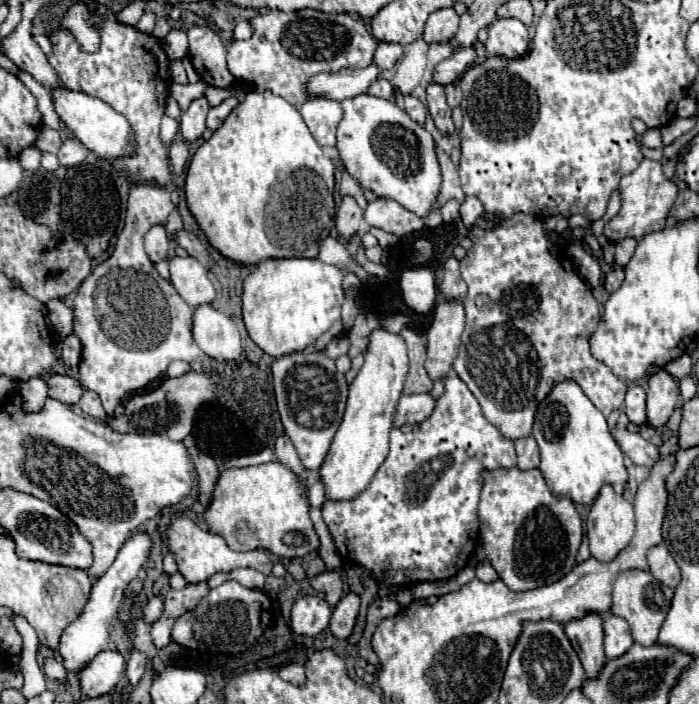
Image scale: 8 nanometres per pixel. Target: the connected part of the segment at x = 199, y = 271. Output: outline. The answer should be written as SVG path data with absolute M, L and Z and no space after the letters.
M173 257L169 263L171 283L177 293L189 303L189 307L197 309L199 305L215 301L215 287L207 277L207 269L197 263L193 257Z

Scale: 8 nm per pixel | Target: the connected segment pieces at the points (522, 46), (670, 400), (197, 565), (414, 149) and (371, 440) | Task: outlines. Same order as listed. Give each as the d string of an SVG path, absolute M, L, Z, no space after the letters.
M495 19L487 31L489 39L485 43L485 49L489 55L515 59L521 57L529 47L527 25L519 19Z
M663 369L659 373L653 373L649 377L649 389L647 389L647 423L653 429L667 425L677 405L677 399L679 399L677 381Z
M185 515L173 519L173 523L167 529L169 539L169 551L175 553L175 559L179 563L181 575L187 579L187 583L203 583L215 573L229 573L239 567L251 567L255 571L261 571L263 575L269 575L269 553L265 549L255 551L233 551L225 543L221 535L215 535L211 531L205 531L195 521L187 519Z
M363 93L363 95L355 95L341 101L341 107L345 115L337 127L337 151L341 155L341 161L347 173L353 179L357 179L363 189L373 191L377 197L393 199L407 211L425 219L433 211L439 189L441 189L441 169L439 169L435 141L431 133L427 133L423 125L415 123L405 113L405 109L401 109L395 101L389 101L389 99L379 99L379 97Z
M383 325L373 329L365 351L365 363L349 385L343 421L319 471L325 483L327 499L353 499L371 483L375 471L385 461L389 451L389 431L393 429L393 417L403 393L407 371L409 359L405 339L399 333L389 333Z

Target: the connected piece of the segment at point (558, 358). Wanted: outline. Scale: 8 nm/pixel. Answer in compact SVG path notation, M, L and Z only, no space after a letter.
M517 213L493 229L473 225L467 235L473 241L473 247L461 261L461 277L469 287L463 301L467 321L453 369L477 397L489 423L509 439L531 435L539 403L561 381L575 381L605 417L613 409L621 409L627 383L603 361L595 359L589 347L589 337L595 333L601 319L599 303L593 297L591 287L577 275L571 259L559 253L559 249L545 237L541 221L533 215Z

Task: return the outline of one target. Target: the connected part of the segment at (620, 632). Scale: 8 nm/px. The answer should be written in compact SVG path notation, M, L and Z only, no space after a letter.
M609 613L603 615L603 629L605 629L605 655L607 659L617 659L629 651L633 645L631 627L625 619Z

